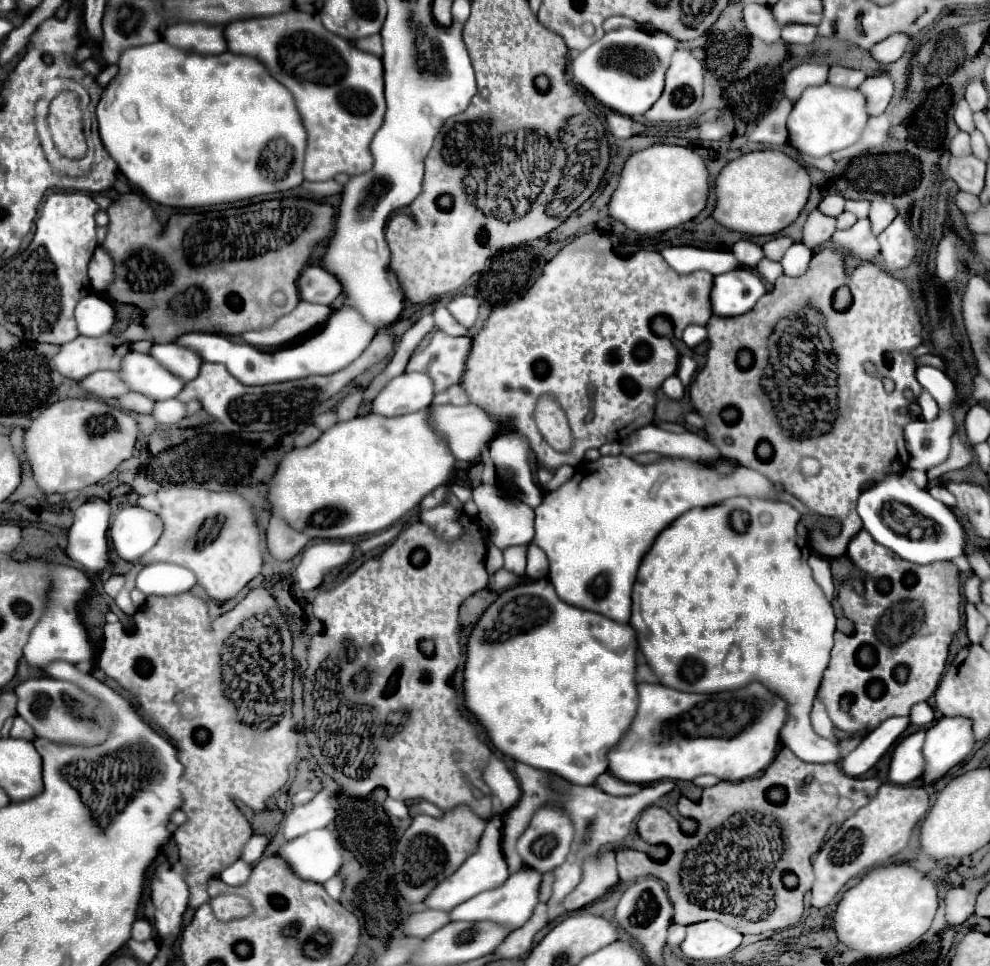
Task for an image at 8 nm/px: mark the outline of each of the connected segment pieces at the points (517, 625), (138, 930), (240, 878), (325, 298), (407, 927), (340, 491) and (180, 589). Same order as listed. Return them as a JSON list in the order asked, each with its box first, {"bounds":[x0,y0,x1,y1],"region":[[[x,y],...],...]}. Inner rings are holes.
[{"bounds":[463,579,637,785],"region":[[[547,579],[523,581],[499,593],[497,601],[483,611],[467,639],[463,667],[465,707],[485,727],[491,743],[501,753],[529,767],[555,773],[573,785],[593,785],[607,771],[607,753],[603,751],[619,741],[637,711],[635,649],[635,631],[629,625],[567,605],[557,597]],[[485,625],[491,625],[485,641],[501,643],[481,645],[481,629]]]},{"bounds":[131,919,153,941],"region":[[[137,919],[137,921],[133,923],[131,937],[133,937],[135,941],[147,941],[147,939],[151,939],[151,937],[153,937],[153,925],[151,925],[149,921],[145,921],[145,919]]]},{"bounds":[221,861,251,885],"region":[[[237,861],[235,865],[227,867],[221,873],[221,881],[225,881],[227,885],[243,885],[249,879],[249,873],[251,873],[251,865],[247,865],[243,861]]]},{"bounds":[297,265,341,305],"region":[[[309,265],[307,269],[303,269],[303,273],[297,279],[297,285],[301,299],[321,305],[331,305],[341,293],[341,287],[337,285],[335,277],[319,265]]]},{"bounds":[397,909,449,939],"region":[[[427,909],[427,911],[411,913],[409,917],[405,917],[405,919],[399,923],[397,931],[403,933],[405,937],[419,937],[419,939],[423,939],[423,937],[427,937],[429,933],[445,927],[447,923],[449,923],[449,913]]]},{"bounds":[267,411,455,539],"region":[[[419,411],[419,413],[411,413],[411,415],[403,415],[403,417],[381,417],[375,413],[367,413],[361,417],[355,417],[351,421],[343,421],[333,425],[331,429],[327,429],[315,443],[311,443],[309,447],[295,447],[289,453],[285,453],[285,457],[279,461],[275,473],[269,479],[267,485],[267,503],[271,509],[271,515],[283,519],[289,527],[293,527],[295,531],[305,533],[311,539],[351,539],[351,537],[363,537],[363,535],[371,535],[377,531],[383,531],[387,527],[391,527],[395,521],[399,521],[407,511],[411,511],[413,507],[417,507],[421,503],[421,499],[431,493],[435,487],[439,485],[449,485],[453,481],[455,475],[455,457],[449,453],[449,447],[445,445],[445,441],[441,437],[437,437],[433,433],[433,429],[429,429],[427,423],[427,411]]]},{"bounds":[135,563,195,595],"region":[[[153,563],[139,571],[135,587],[145,595],[179,595],[195,585],[195,575],[173,563]]]}]

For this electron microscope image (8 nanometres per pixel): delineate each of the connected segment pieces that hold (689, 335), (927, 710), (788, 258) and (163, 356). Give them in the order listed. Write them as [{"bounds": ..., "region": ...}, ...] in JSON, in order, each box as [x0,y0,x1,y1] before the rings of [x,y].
[{"bounds":[683,325,707,347],"region":[[[689,325],[685,331],[683,331],[683,341],[685,341],[685,345],[687,347],[695,347],[695,345],[699,345],[701,341],[705,341],[705,337],[707,337],[707,331],[705,331],[705,327],[701,327],[701,325]]]},{"bounds":[911,703,935,727],"region":[[[917,703],[917,705],[913,705],[913,709],[911,709],[911,723],[915,723],[915,725],[919,725],[919,727],[923,727],[923,725],[929,725],[929,723],[933,723],[933,719],[935,719],[935,713],[933,713],[933,709],[931,709],[931,705],[929,703]]]},{"bounds":[781,243,813,277],"region":[[[793,243],[793,245],[787,249],[785,257],[781,259],[783,271],[785,271],[789,277],[799,277],[799,275],[803,275],[803,273],[807,271],[807,265],[809,265],[811,257],[813,257],[813,251],[811,251],[811,249],[807,249],[807,247],[801,245],[801,243]]]},{"bounds":[149,343,201,381],"region":[[[167,343],[167,345],[153,345],[149,349],[149,355],[169,373],[191,381],[193,377],[197,377],[199,373],[199,365],[201,359],[197,359],[197,355],[185,347],[179,347],[175,343]]]}]

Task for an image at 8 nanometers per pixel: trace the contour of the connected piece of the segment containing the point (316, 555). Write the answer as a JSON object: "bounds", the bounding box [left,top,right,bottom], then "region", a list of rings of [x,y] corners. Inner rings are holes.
{"bounds":[297,541,355,591],"region":[[[321,541],[309,545],[301,553],[297,581],[303,591],[317,589],[327,573],[351,561],[355,545],[351,541]]]}

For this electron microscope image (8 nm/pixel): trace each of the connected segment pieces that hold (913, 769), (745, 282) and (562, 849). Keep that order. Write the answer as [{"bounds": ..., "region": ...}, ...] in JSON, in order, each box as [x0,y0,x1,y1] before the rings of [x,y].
[{"bounds":[887,731,925,785],"region":[[[917,731],[917,733],[903,737],[893,747],[893,755],[889,761],[889,771],[887,771],[887,777],[891,783],[909,785],[911,781],[915,781],[921,775],[923,741],[925,741],[925,731]]]},{"bounds":[711,269,765,317],"region":[[[735,269],[713,279],[711,307],[713,315],[737,317],[755,307],[759,297],[765,295],[765,285],[749,269]]]},{"bounds":[515,807,573,873],"region":[[[543,807],[541,811],[537,811],[531,819],[531,825],[525,829],[525,833],[517,839],[515,849],[519,853],[519,857],[523,859],[523,863],[539,873],[549,873],[553,871],[557,865],[561,865],[569,853],[569,845],[573,841],[573,825],[567,817],[567,813],[563,813],[557,807]]]}]

